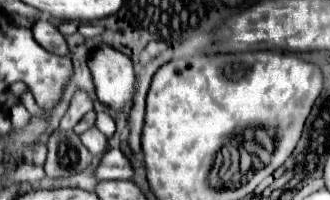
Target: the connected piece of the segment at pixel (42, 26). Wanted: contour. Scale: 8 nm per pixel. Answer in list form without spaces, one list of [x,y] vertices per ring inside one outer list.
[[[39,20],[33,26],[33,36],[45,50],[49,50],[57,56],[69,56],[69,46],[67,46],[63,34],[49,20]]]

